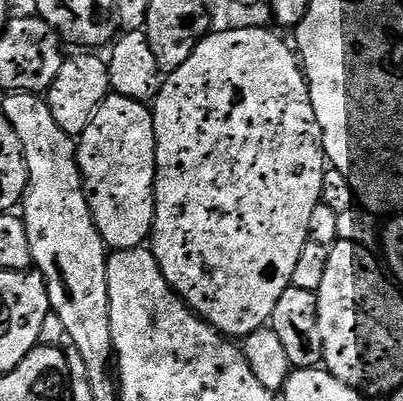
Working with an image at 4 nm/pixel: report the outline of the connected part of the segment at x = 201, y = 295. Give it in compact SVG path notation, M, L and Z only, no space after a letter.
M226 29L223 33L214 31L203 37L183 66L161 82L158 95L152 102L152 112L156 134L153 255L158 260L164 279L202 320L227 339L245 339L252 335L252 331L270 325L270 317L276 311L276 303L280 303L280 295L291 288L300 251L304 251L310 240L308 223L312 219L312 211L316 211L323 200L322 188L326 185L328 162L322 142L322 128L312 107L305 72L295 50L291 46L289 49L276 34L266 29Z

